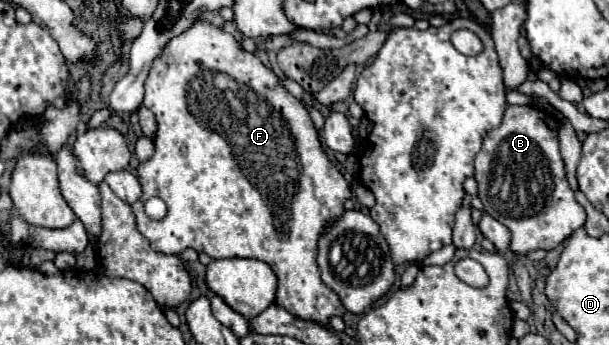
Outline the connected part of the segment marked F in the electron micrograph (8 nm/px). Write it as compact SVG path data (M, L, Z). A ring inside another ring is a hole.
M194 23L188 31L184 31L182 35L170 39L170 43L164 47L162 55L152 63L150 75L146 79L146 95L142 105L146 105L154 115L156 115L156 123L158 123L158 131L154 135L154 155L148 161L142 161L138 165L138 181L142 185L142 197L132 205L132 211L136 215L136 225L138 231L150 241L150 245L166 255L180 255L184 249L194 249L198 253L206 253L214 259L224 259L224 257L244 257L244 259L260 259L264 263L268 263L272 267L272 271L278 277L278 289L276 289L276 303L280 307L284 307L288 313L292 313L298 319L304 321L314 321L318 325L328 327L330 317L338 315L344 317L346 309L342 307L338 295L334 295L334 291L330 291L320 275L318 275L318 265L316 265L316 241L320 237L320 231L324 229L324 221L342 215L344 211L344 201L350 199L350 185L346 183L346 179L342 177L342 173L336 169L336 165L326 157L326 153L322 151L322 145L318 141L318 133L314 129L314 123L308 115L308 111L304 109L304 105L292 97L282 85L280 79L274 75L272 69L268 69L266 65L260 63L260 59L254 53L242 51L238 41L214 27L212 23ZM152 197L160 197L166 201L168 213L164 219L160 221L152 221L150 217L146 217L144 213L144 203Z

